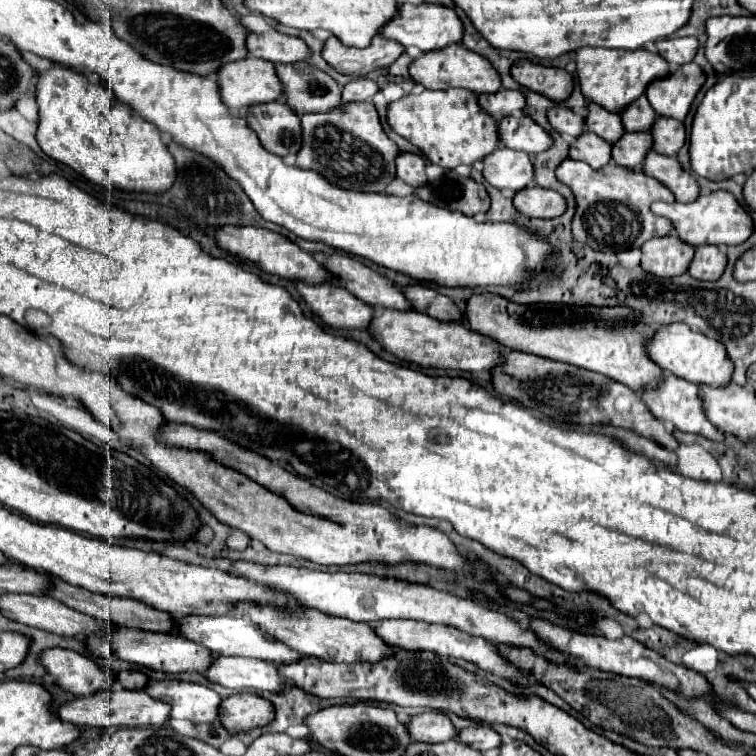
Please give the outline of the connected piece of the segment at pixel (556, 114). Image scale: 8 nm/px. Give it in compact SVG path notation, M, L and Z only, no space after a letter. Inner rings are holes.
M563 105L551 107L547 117L549 117L549 123L553 125L553 129L557 133L567 135L571 139L577 139L577 135L581 135L585 131L585 119Z

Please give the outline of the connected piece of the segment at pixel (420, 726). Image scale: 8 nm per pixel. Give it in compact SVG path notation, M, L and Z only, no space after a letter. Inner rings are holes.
M435 709L415 715L407 729L411 737L421 743L443 743L449 739L457 739L457 729L451 723L451 719Z

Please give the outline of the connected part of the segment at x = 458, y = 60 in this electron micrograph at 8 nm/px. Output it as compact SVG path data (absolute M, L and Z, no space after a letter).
M449 45L439 51L429 51L423 57L415 59L409 67L409 73L413 81L425 85L427 89L451 89L451 87L463 87L473 93L495 93L501 89L501 77L491 65L489 59L483 55L477 55L469 51L465 45Z

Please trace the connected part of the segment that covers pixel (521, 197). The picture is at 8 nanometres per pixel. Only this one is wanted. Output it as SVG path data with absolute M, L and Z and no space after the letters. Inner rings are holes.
M527 187L519 191L513 197L513 203L517 211L521 211L527 217L541 217L541 219L553 219L565 213L567 201L563 195L551 189L543 187Z

